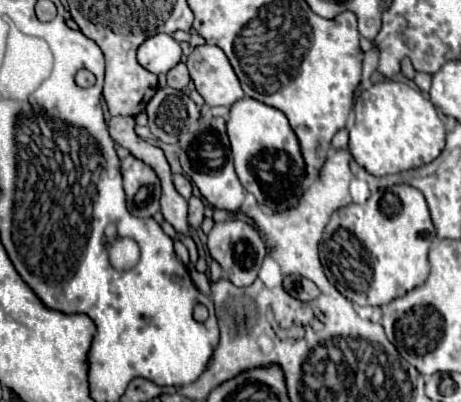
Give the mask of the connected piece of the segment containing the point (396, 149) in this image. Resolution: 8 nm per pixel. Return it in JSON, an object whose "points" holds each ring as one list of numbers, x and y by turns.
{"points":[[386,80,364,90,354,104,356,122,350,128,350,152,372,176,388,176,432,162,444,146,444,124,434,104,404,82]]}

